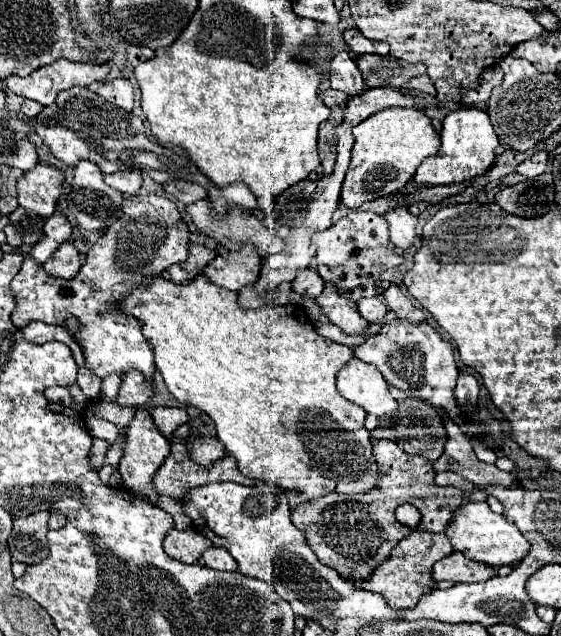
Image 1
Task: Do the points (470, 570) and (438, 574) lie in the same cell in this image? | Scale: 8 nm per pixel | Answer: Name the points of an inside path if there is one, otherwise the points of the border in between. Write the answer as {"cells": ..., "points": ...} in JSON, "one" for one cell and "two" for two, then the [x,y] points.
{"cells":"one","points":[[454,571]]}

